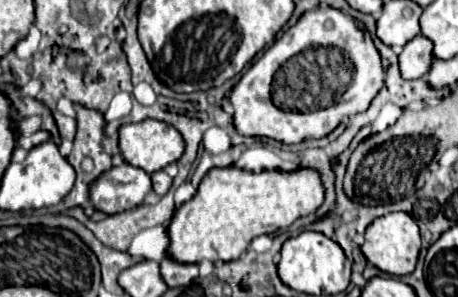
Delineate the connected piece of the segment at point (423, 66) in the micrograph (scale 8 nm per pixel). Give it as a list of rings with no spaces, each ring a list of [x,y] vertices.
[[[418,34],[416,38],[412,38],[402,54],[398,56],[400,58],[400,72],[404,78],[408,80],[414,80],[414,78],[422,78],[430,72],[432,68],[432,62],[434,62],[434,42],[422,34]]]

